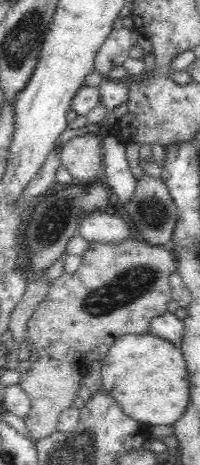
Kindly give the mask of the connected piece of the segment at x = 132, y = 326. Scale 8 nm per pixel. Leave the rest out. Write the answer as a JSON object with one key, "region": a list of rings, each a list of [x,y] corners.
{"region":[[[127,238],[119,244],[103,244],[91,240],[82,255],[78,270],[70,274],[64,272],[54,280],[47,290],[46,298],[29,319],[27,336],[33,343],[35,357],[30,369],[21,372],[18,381],[30,398],[30,410],[24,423],[33,445],[36,446],[38,440],[57,432],[62,411],[78,404],[77,390],[85,380],[89,362],[103,361],[111,346],[125,334],[150,333],[150,320],[168,312],[168,302],[172,300],[169,278],[177,271],[177,266],[175,253],[171,254],[161,246],[146,241]]]}

